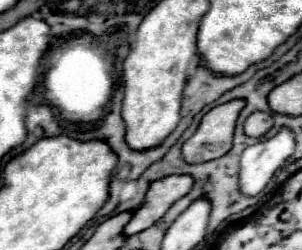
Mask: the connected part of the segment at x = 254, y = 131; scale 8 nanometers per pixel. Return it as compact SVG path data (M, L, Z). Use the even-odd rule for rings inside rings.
M256 111L244 121L244 133L248 137L262 137L272 127L272 117L268 113Z

